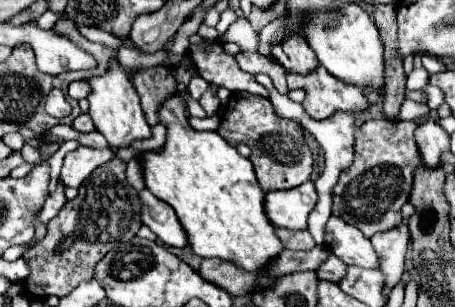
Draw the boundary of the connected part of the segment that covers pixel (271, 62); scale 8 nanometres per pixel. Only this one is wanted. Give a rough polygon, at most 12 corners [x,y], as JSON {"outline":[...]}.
{"outline":[[242,51],[236,61],[250,74],[264,72],[280,94],[288,94],[282,64],[272,56]]}

